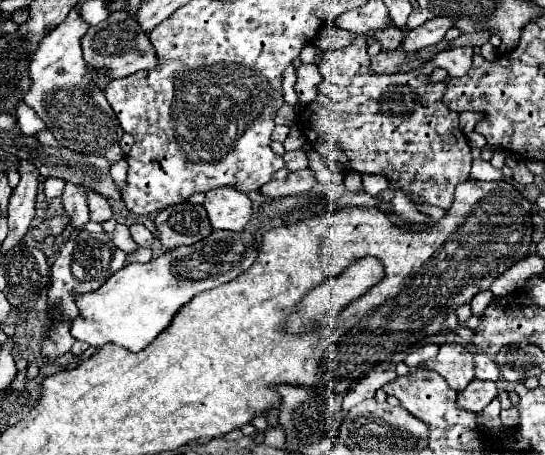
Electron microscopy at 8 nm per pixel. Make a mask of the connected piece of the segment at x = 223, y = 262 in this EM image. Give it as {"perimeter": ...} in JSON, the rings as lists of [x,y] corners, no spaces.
{"perimeter":[[[213,231],[207,239],[191,247],[167,251],[149,263],[129,263],[113,273],[101,289],[77,297],[81,317],[73,321],[71,335],[97,349],[113,343],[137,353],[167,329],[179,309],[197,293],[229,283],[245,273],[255,263],[257,251],[259,241],[249,231]]]}

